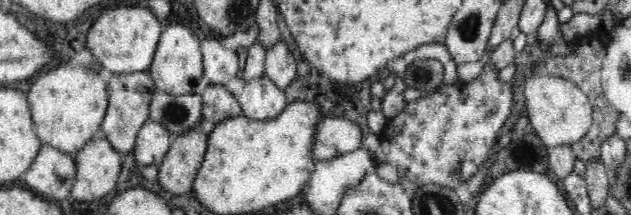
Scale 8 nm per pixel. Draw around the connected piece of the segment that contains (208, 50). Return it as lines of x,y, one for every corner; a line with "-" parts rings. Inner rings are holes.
219,37
202,38
203,84
226,85
238,74
239,61
237,52
227,50
220,44

